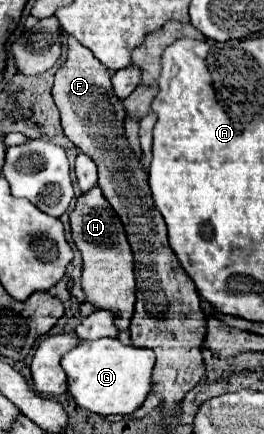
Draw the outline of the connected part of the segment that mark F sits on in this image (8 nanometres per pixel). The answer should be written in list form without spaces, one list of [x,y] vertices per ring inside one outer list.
[[[69,37],[67,47],[67,61],[55,73],[53,99],[59,107],[65,135],[77,149],[95,161],[99,169],[99,187],[125,225],[137,279],[137,303],[129,331],[133,345],[149,347],[157,355],[153,369],[153,393],[161,395],[165,415],[171,417],[183,395],[193,389],[205,373],[201,345],[207,331],[207,317],[201,309],[197,287],[169,247],[163,215],[155,207],[149,189],[149,169],[131,151],[125,137],[125,107],[113,93],[109,69],[77,39]]]

